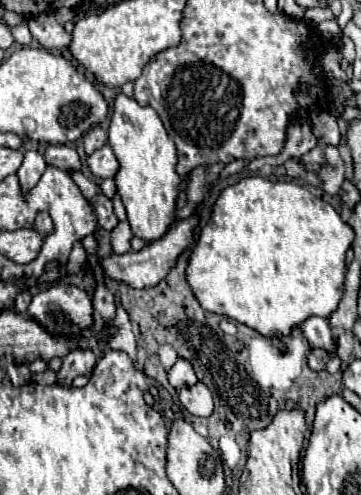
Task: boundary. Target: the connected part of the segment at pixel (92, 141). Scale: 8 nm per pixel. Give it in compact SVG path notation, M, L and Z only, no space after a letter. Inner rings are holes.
M98 124L98 126L92 126L92 128L84 134L84 148L86 148L86 154L90 154L90 152L102 148L102 146L106 144L106 140L108 140L106 128L100 126L100 124Z

